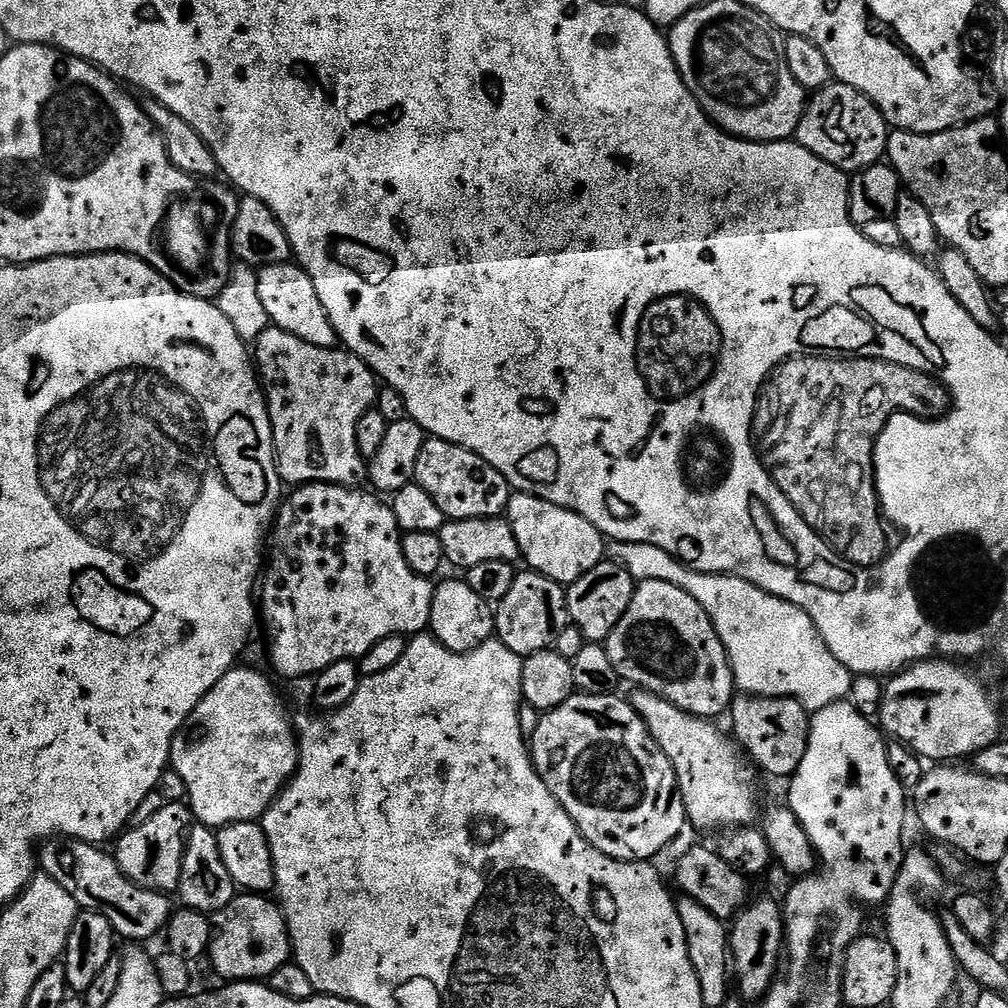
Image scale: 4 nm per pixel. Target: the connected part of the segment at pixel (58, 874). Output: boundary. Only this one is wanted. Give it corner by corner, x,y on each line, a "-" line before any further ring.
53,838
45,840
38,848
38,864
43,875
52,876
54,882
58,882
75,898
77,905
81,909
90,912
100,912
108,919
110,926
116,932
117,937
128,940
148,940
151,936
156,936
165,931
168,922
172,918
174,905
169,897
163,892
146,890
140,888
132,880
127,880
120,872
120,867
115,855
111,851
94,844
84,844
81,840
70,840
67,838

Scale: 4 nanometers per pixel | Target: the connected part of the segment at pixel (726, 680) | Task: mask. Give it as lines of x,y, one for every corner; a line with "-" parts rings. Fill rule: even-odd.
642,580
637,583
636,593
618,626
609,634
606,647
610,654
610,662
614,662
614,670
618,670
621,681
628,680
637,689
653,692
666,698
682,711
691,716
717,718
729,711
734,699
734,681
732,664
728,661
728,652
722,646
718,634
712,625
712,619
706,610
686,590
674,586
670,582
654,582

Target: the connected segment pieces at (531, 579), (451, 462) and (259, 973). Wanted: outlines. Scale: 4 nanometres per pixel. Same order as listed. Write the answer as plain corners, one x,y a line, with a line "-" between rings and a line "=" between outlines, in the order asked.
521,571
510,586
510,594
498,601
495,635
514,654
520,657
533,656
536,652
547,652
556,643
559,635
570,624
568,619
568,598
565,585
546,578
541,572
=
435,438
425,439
422,454
418,454
415,483
420,484
422,490
426,490
430,498
434,498
434,502
438,502
438,510
442,510
442,514
448,520
482,520
503,517
508,511
508,499
513,493
507,478
497,468
490,466
486,458
457,444
=
238,894
218,913
211,917
212,941
208,947
207,959
212,960
212,968
224,982
260,982
270,978
274,970
289,963
293,955
292,940
288,937
288,923
275,899
264,894

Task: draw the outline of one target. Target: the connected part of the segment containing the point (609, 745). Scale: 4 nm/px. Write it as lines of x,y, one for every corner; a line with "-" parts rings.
616,694
610,696
572,695
569,700
562,702
562,706
551,708
549,712
541,715
538,730
530,738
530,751
532,762
536,765
536,772
542,778
542,782
546,782
550,794
554,794
554,798
558,798
558,802
566,810
566,814
570,814
570,818
576,823
578,830
586,838
586,842
590,842
590,846
602,850
602,854
606,854
615,860
642,860
648,862
656,858
652,856
658,855
683,828
686,828
684,799
680,797
676,771
670,762
670,758
666,758
666,754
658,746
658,742
654,742
654,738
648,733
648,728
644,725
644,720
633,710
631,703
627,699
619,700
618,697
619,695

